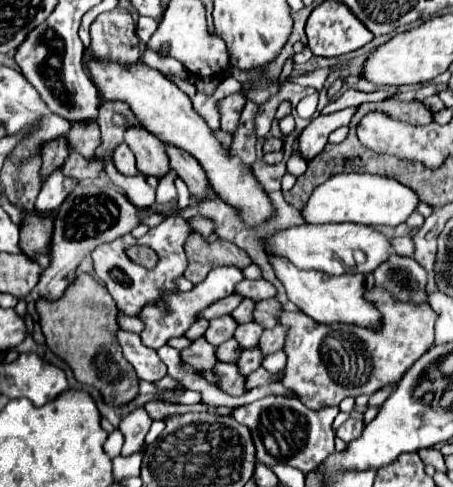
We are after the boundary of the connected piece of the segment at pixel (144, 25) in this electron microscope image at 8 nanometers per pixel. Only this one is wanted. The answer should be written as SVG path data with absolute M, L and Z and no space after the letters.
M140 16L138 18L138 30L136 32L138 32L138 38L144 44L150 40L150 36L156 32L156 28L158 28L158 22L156 20L152 22L152 18L146 18L146 16Z

